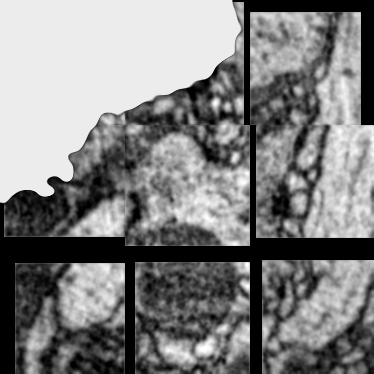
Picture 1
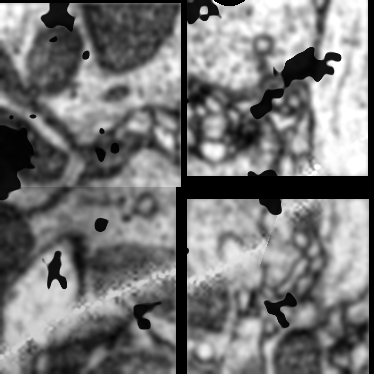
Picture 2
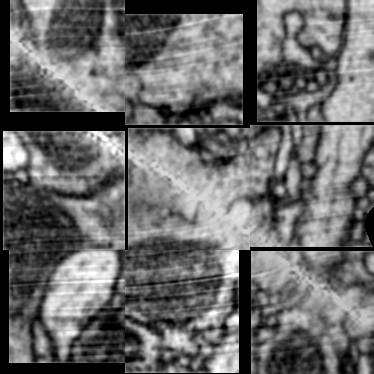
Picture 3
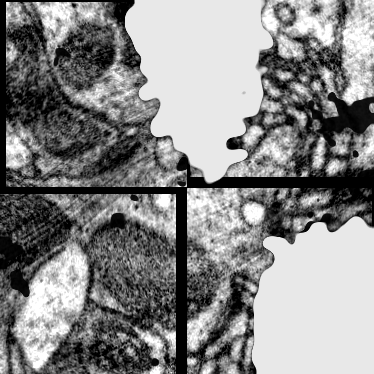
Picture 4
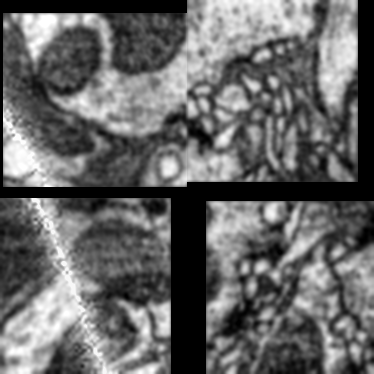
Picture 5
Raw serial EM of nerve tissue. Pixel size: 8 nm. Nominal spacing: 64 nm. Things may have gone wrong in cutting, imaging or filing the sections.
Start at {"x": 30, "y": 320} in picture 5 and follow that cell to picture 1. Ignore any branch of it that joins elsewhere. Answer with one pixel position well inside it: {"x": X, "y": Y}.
{"x": 86, "y": 292}

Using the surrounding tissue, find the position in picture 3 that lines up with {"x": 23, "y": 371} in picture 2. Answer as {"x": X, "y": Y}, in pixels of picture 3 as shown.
{"x": 54, "y": 354}

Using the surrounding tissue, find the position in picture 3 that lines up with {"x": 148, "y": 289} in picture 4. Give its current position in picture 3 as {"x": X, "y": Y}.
{"x": 156, "y": 286}

